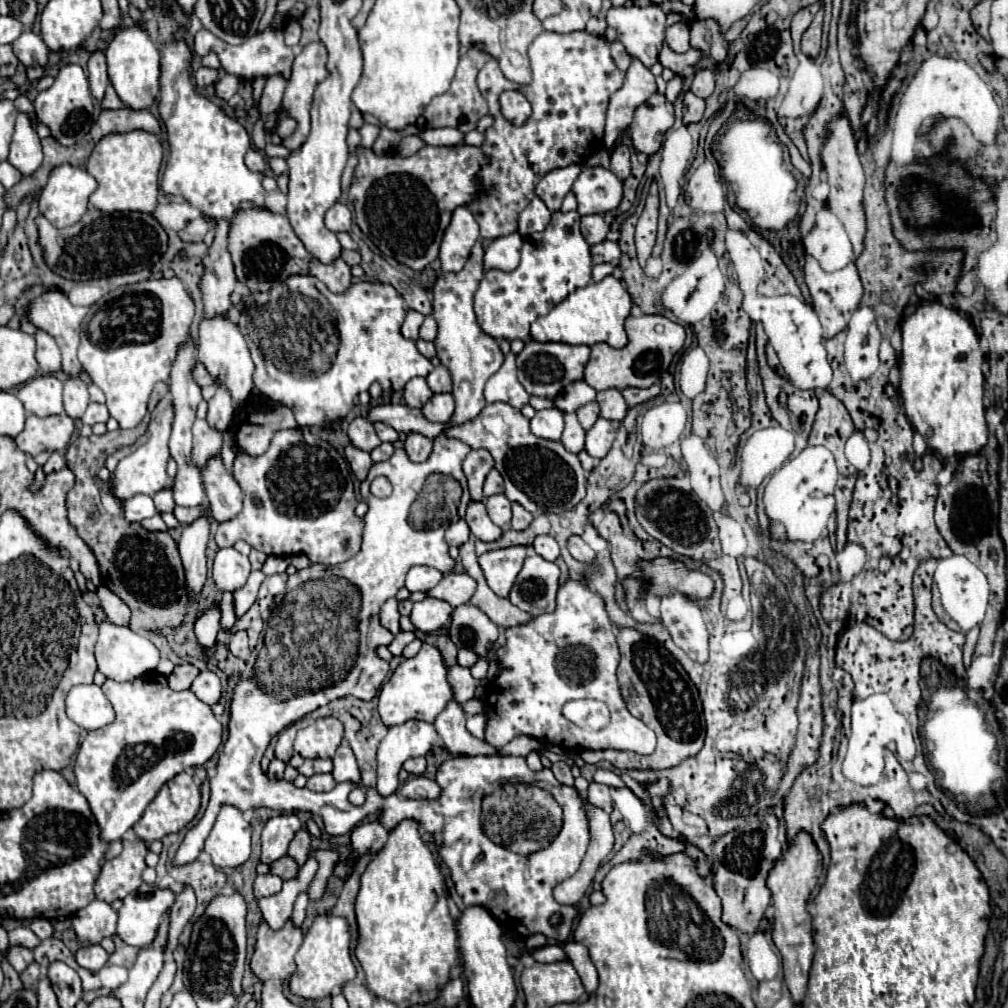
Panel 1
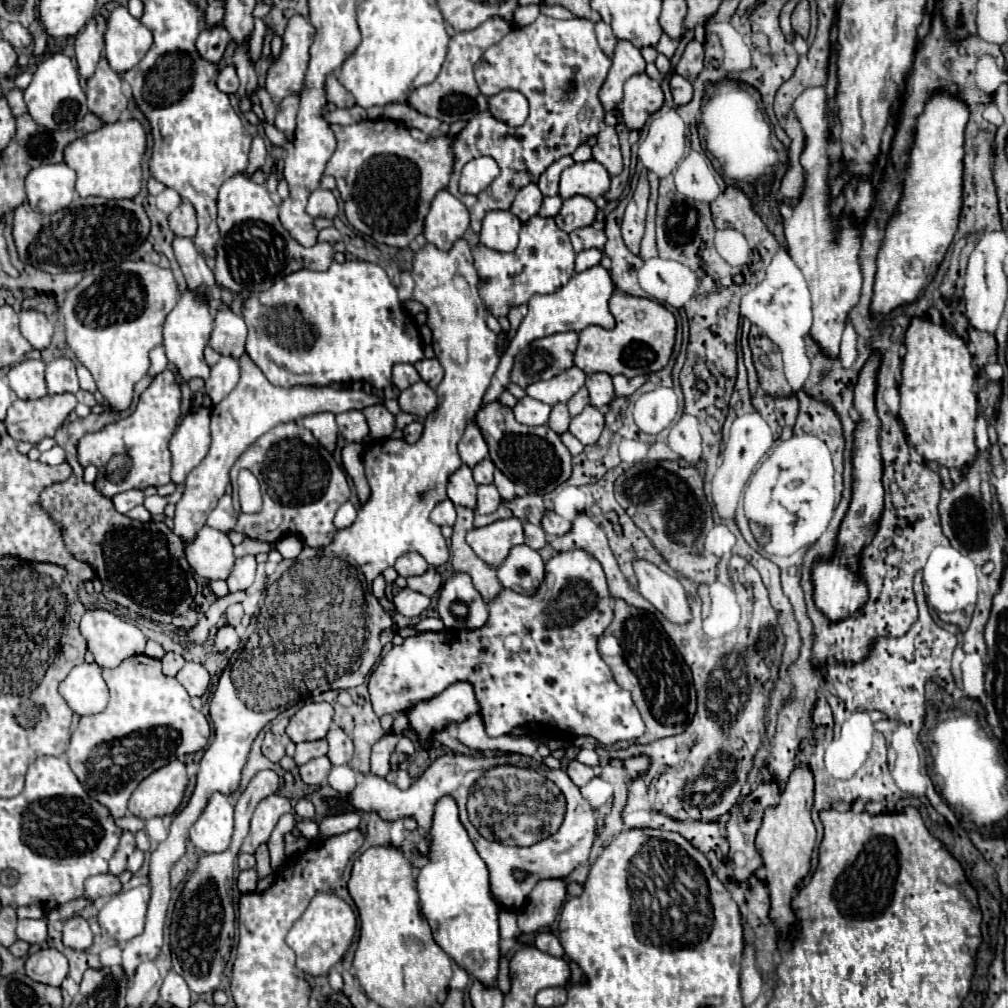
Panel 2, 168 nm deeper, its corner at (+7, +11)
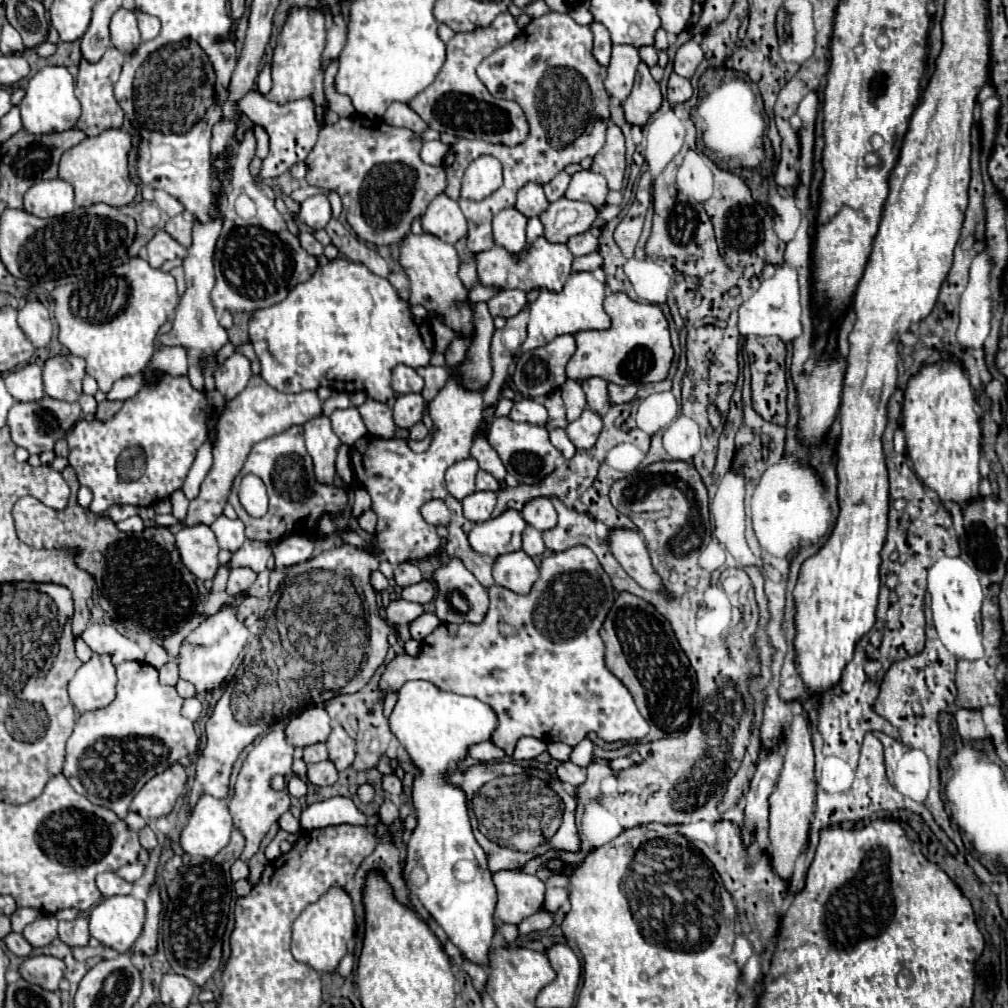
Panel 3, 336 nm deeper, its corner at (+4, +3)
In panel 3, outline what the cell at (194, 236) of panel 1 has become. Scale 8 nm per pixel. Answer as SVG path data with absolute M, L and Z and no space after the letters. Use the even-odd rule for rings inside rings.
M177 215L177 217L169 219L167 225L165 225L165 231L167 231L175 241L179 241L183 247L189 247L189 245L191 245L193 223L191 223L191 221L185 221L183 215Z

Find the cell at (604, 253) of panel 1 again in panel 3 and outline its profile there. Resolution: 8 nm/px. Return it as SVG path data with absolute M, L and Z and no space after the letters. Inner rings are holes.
M585 231L581 235L575 235L567 241L567 247L569 251L575 255L575 257L581 257L581 255L589 255L589 253L595 253L599 249L599 239L593 231Z

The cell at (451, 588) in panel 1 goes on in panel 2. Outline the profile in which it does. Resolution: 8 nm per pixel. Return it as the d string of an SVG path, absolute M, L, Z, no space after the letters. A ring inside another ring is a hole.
M430 567L424 575L420 575L420 577L410 577L406 587L412 589L412 591L422 593L422 595L426 595L426 597L432 597L432 595L436 595L436 593L440 591L440 587L442 587L442 577L438 575L438 571L436 571L434 567Z

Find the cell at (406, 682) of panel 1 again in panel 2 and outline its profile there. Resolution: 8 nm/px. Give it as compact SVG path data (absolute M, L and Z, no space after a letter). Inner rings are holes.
M572 549L556 553L546 561L546 577L534 595L520 595L512 589L502 589L496 599L490 601L490 615L480 629L446 629L440 633L418 633L408 637L400 647L392 647L386 657L374 667L370 675L370 699L378 717L390 713L396 715L410 707L414 701L430 699L456 681L468 681L480 703L480 715L490 737L508 735L512 729L530 729L550 739L576 739L580 735L592 735L602 745L616 741L632 741L644 733L644 721L632 701L630 691L622 689L608 665L598 655L596 643L604 629L614 619L614 597L608 591L602 565L586 551ZM508 635L522 639L522 649L510 653L504 647Z

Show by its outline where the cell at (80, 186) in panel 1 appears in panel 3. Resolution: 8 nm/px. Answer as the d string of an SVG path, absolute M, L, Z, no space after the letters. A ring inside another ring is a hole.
M59 177L39 181L25 193L25 211L35 217L59 217L73 209L73 185Z

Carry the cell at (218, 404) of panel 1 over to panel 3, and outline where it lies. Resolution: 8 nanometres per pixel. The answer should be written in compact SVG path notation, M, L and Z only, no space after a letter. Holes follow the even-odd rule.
M233 353L217 371L215 371L215 389L231 401L245 389L251 377L251 363L241 353Z

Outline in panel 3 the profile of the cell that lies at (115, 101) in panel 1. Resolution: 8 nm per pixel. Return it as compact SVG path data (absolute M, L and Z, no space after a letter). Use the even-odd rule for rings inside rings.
M109 47L99 63L81 61L79 75L77 75L77 85L75 85L75 95L81 101L83 115L81 115L79 123L77 123L77 129L83 129L89 137L97 137L107 129L119 129L123 125L125 113L123 113L119 101L113 95L113 87L115 87L115 83L119 79L123 61L125 61L125 53L117 51L115 47Z

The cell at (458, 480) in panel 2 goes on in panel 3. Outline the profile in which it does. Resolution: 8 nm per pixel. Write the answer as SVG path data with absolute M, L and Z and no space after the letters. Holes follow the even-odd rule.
M473 457L451 465L445 473L445 485L447 485L449 495L453 495L457 501L463 501L467 495L475 493L477 469L479 469L479 465Z

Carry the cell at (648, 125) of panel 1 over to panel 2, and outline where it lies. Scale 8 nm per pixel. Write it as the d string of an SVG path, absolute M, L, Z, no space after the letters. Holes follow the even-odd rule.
M646 73L632 75L624 85L624 99L620 103L620 113L628 129L640 131L650 117L664 103L660 83L650 79Z

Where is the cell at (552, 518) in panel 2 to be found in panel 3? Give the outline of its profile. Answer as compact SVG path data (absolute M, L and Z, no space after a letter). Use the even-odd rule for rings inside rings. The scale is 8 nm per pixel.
M541 497L541 499L529 501L523 507L521 515L537 531L549 531L549 529L557 527L557 511L555 511L555 507L553 507L553 503L549 499Z

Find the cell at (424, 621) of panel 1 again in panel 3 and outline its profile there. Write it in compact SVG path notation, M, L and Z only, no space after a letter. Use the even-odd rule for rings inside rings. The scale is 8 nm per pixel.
M391 601L391 605L387 607L387 623L389 625L405 625L415 621L419 615L423 613L423 607L411 601Z

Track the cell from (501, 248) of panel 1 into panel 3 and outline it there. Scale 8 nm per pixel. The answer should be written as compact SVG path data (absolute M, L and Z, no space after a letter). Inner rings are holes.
M503 209L493 217L493 243L507 249L509 253L519 253L525 247L525 225L527 219L517 209Z

